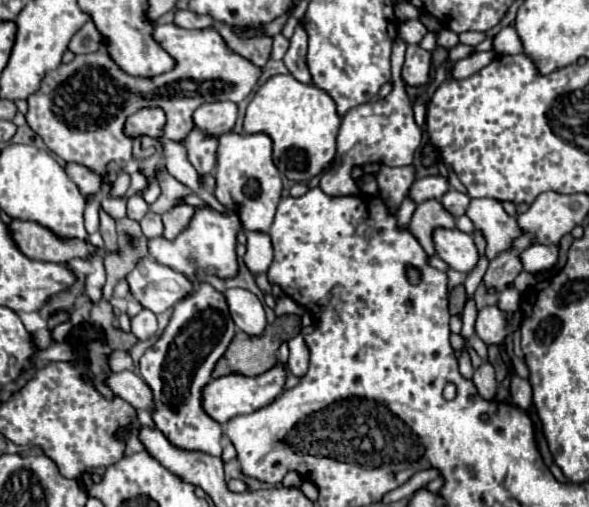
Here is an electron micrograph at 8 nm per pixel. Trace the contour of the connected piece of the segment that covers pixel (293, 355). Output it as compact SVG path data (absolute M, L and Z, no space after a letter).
M311 324L307 327L302 328L302 330L293 337L289 339L289 371L293 375L305 375L307 367L309 367L309 349L305 345L303 337L312 332L315 329L315 324Z

